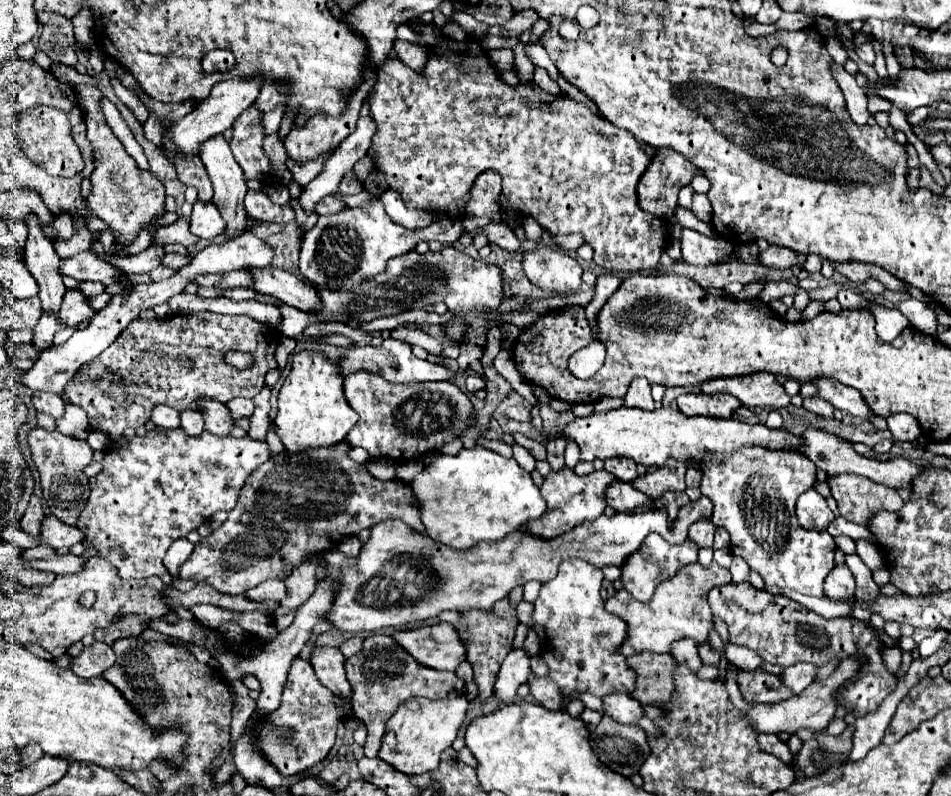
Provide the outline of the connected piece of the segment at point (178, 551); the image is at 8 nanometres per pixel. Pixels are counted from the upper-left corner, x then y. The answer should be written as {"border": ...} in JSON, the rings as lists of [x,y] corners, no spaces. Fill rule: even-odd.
{"border":[[[180,539],[170,545],[170,549],[164,557],[164,565],[166,565],[168,573],[172,575],[172,579],[180,579],[180,575],[178,575],[180,565],[184,565],[184,561],[188,561],[188,557],[192,555],[192,549],[194,549],[194,545],[188,539]]]}

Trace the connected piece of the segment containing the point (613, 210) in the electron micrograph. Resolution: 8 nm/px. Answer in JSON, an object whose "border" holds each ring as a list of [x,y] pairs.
{"border":[[[440,35],[438,43],[434,43],[434,47],[428,49],[428,61],[426,61],[424,69],[418,73],[414,69],[406,67],[398,57],[388,57],[380,67],[374,69],[376,83],[370,91],[368,103],[370,103],[370,117],[374,119],[378,131],[372,137],[368,155],[372,155],[374,167],[386,175],[388,187],[400,193],[404,205],[408,209],[426,211],[426,213],[432,213],[442,219],[448,217],[452,221],[462,221],[466,215],[466,205],[468,205],[468,197],[470,197],[470,189],[474,181],[486,169],[494,169],[502,175],[502,193],[498,197],[498,205],[502,211],[510,211],[520,217],[532,217],[550,235],[582,233],[586,243],[594,249],[594,263],[600,267],[606,267],[610,271],[652,271],[652,269],[656,269],[656,265],[660,263],[660,257],[666,251],[666,245],[672,237],[672,225],[670,225],[670,221],[666,221],[662,217],[652,217],[650,213],[644,213],[644,209],[640,209],[640,203],[636,199],[636,185],[638,185],[636,177],[642,177],[642,173],[650,161],[650,157],[644,153],[640,141],[636,141],[636,137],[632,137],[632,133],[628,133],[626,129],[618,129],[608,119],[590,111],[584,103],[578,103],[564,95],[550,95],[544,89],[540,89],[534,81],[520,81],[516,87],[504,83],[500,73],[492,67],[488,53],[484,51],[484,47],[480,45],[478,39],[472,37],[472,43],[462,41],[462,43],[458,43],[460,47],[454,45],[454,51],[450,51],[452,43],[454,43],[452,39]]]}

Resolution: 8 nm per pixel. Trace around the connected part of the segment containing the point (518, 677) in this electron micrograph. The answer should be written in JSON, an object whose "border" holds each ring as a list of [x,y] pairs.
{"border":[[[524,649],[512,651],[504,663],[502,669],[496,677],[494,683],[494,695],[502,701],[502,703],[510,703],[516,697],[516,689],[528,681],[530,675],[530,657],[526,655]]]}

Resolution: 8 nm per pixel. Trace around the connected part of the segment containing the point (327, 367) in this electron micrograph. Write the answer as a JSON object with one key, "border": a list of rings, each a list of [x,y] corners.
{"border":[[[300,351],[292,355],[292,367],[278,395],[278,415],[274,419],[288,453],[298,453],[308,447],[332,447],[340,443],[356,425],[358,413],[344,397],[344,375],[322,353]]]}

